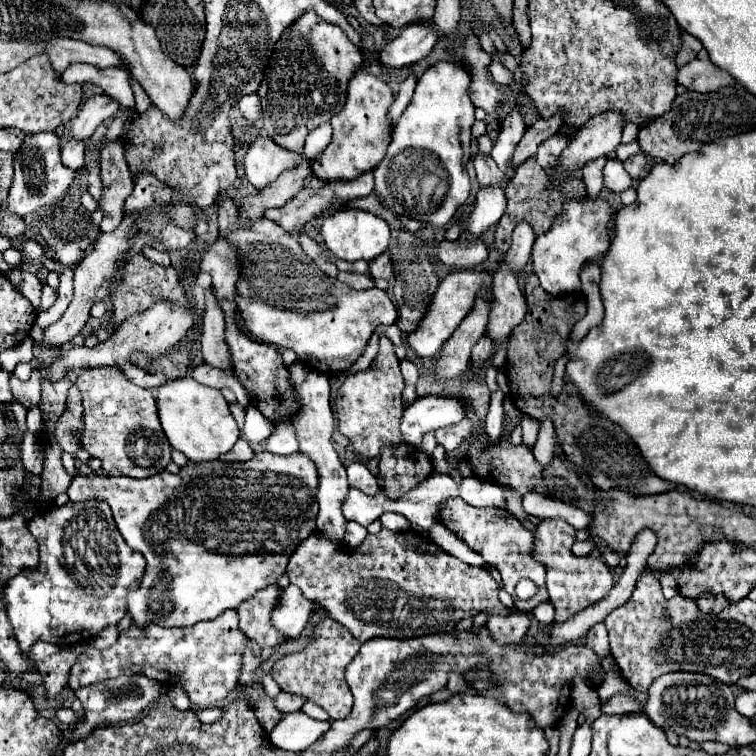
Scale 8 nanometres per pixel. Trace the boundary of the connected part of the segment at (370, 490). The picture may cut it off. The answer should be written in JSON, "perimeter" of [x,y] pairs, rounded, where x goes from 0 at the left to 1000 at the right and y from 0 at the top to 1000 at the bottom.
{"perimeter":[[[463,612],[460,615],[460,636],[466,644],[476,647],[484,655],[495,655],[500,649],[497,631],[479,612]]]}

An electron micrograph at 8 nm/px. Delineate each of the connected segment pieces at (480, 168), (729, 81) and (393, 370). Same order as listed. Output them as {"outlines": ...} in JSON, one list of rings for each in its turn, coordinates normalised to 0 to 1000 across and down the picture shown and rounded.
{"outlines":[[[[632,202],[632,208],[624,213],[630,229],[632,229],[632,242],[640,247],[651,247],[651,245],[661,245],[667,239],[667,229],[659,224],[659,218],[653,216],[651,208],[643,208],[638,202]]],[[[918,78],[913,86],[897,91],[897,112],[905,112],[910,120],[942,123],[952,115],[971,112],[971,104],[942,81]]],[[[505,443],[503,446],[503,467],[495,475],[492,485],[484,491],[460,496],[447,515],[442,538],[447,546],[447,567],[466,583],[466,591],[484,607],[500,607],[505,589],[526,589],[532,586],[529,575],[529,554],[534,544],[532,533],[534,501],[529,493],[529,478],[521,470],[519,451]]]]}

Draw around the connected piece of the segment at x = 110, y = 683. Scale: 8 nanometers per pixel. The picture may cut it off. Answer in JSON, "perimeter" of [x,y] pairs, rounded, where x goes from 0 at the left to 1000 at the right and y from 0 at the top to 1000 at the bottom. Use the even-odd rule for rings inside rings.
{"perimeter":[[[159,893],[153,898],[132,901],[132,903],[124,903],[124,906],[108,911],[103,917],[103,922],[106,922],[106,927],[122,930],[122,938],[111,940],[111,954],[101,959],[101,967],[93,975],[93,980],[103,980],[103,978],[119,972],[119,967],[124,962],[130,962],[130,959],[138,959],[138,956],[164,956],[164,954],[180,951],[190,938],[198,935],[198,930],[212,917],[214,917],[214,906],[209,901],[204,901],[204,898],[190,896],[190,893]]]}

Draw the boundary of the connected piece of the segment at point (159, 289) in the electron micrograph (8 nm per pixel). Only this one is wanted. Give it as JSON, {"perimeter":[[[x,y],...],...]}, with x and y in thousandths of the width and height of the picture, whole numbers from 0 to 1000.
{"perimeter":[[[177,337],[167,353],[164,353],[164,364],[161,372],[156,372],[148,382],[148,401],[151,401],[151,430],[159,430],[161,425],[167,425],[169,419],[193,411],[204,398],[212,396],[222,396],[238,403],[249,403],[249,390],[243,385],[243,377],[238,372],[238,366],[233,366],[235,361],[230,358],[230,353],[217,353],[209,348],[201,348],[198,343],[193,343],[190,337]]]}

